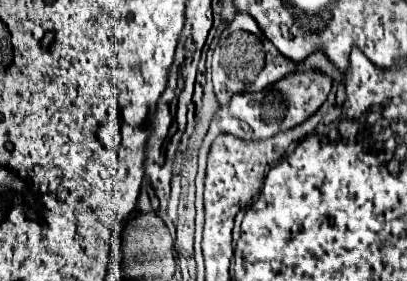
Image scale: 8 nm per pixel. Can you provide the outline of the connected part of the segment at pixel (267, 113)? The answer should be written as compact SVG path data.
M293 73L291 77L277 81L275 85L271 85L265 93L237 93L231 103L223 109L219 109L211 121L211 127L205 135L205 141L199 149L199 169L197 169L197 231L195 231L195 241L197 247L201 243L201 231L204 228L204 183L205 183L205 169L207 169L207 155L209 149L213 145L213 141L219 135L233 135L239 137L243 141L263 141L263 139L271 139L273 135L293 129L301 123L305 123L327 99L331 91L331 79L323 73Z

